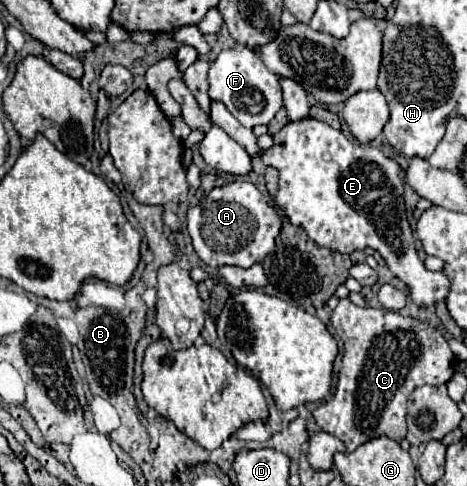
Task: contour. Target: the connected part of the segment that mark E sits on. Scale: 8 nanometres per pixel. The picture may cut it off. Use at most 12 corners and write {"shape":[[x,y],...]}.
{"shape":[[313,117],[261,159],[319,245],[373,247],[411,299],[449,293],[405,213],[403,169]]}

